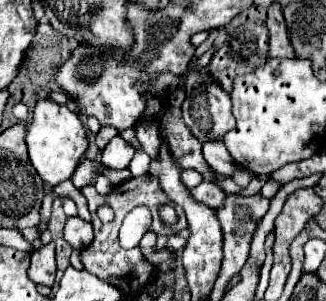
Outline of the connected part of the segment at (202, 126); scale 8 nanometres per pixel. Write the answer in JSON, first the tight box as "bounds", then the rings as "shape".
{"bounds":[182,68,234,142],"shape":[[[208,68],[200,72],[192,72],[186,76],[186,100],[182,102],[182,116],[186,126],[190,128],[192,136],[198,142],[208,140],[222,140],[228,130],[234,128],[234,116],[232,116],[232,100],[230,94],[224,92],[208,74]]]}

